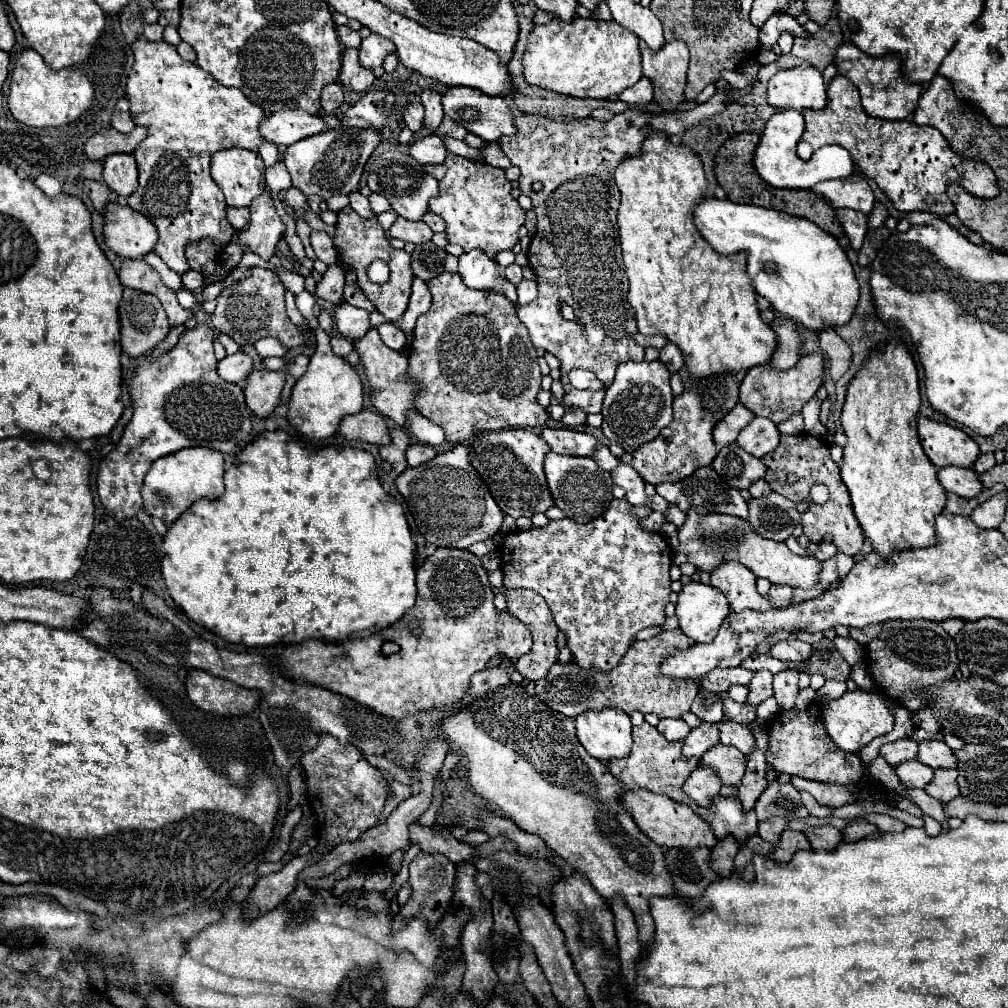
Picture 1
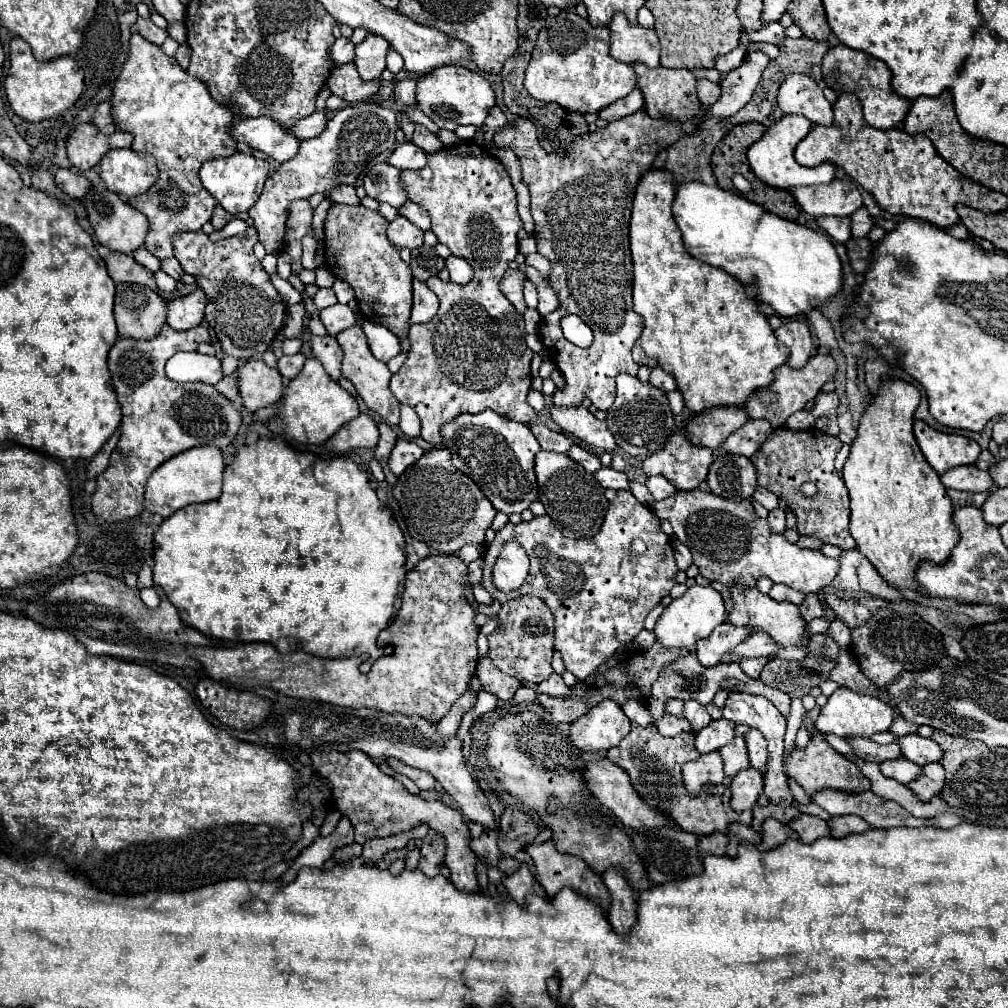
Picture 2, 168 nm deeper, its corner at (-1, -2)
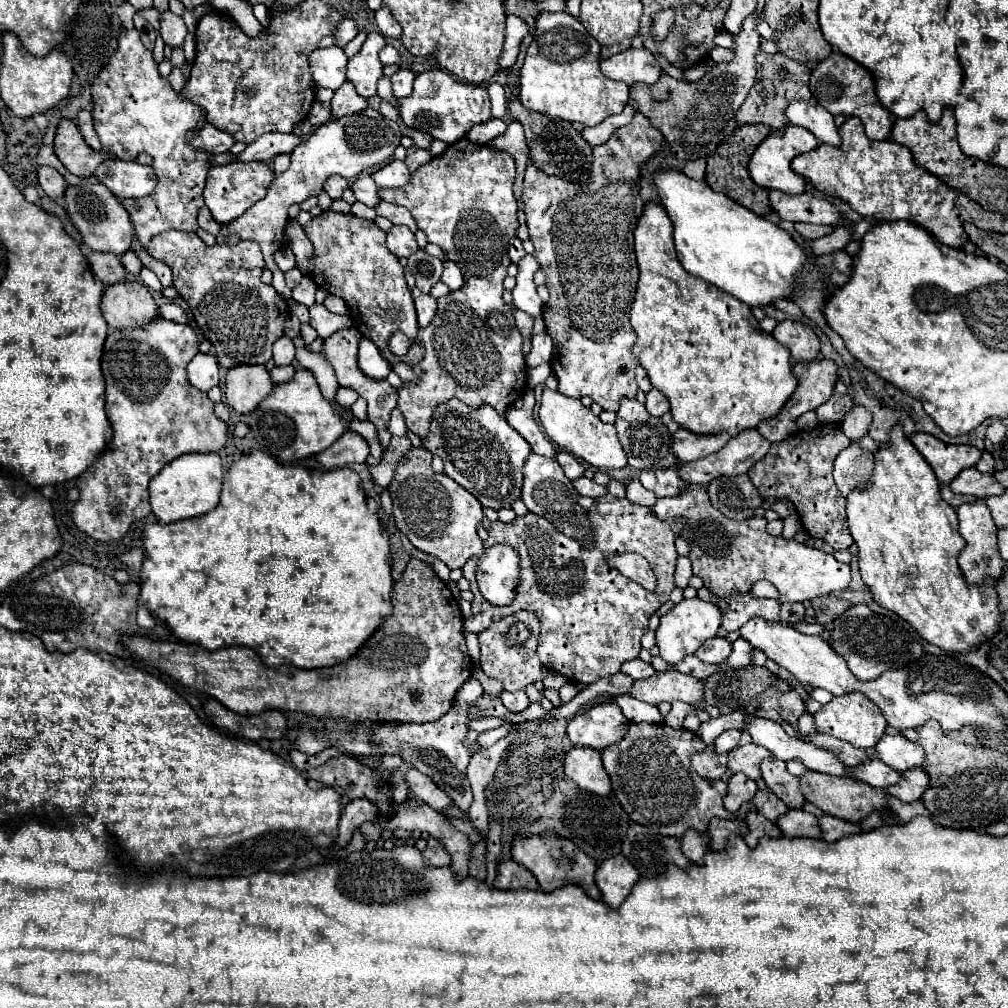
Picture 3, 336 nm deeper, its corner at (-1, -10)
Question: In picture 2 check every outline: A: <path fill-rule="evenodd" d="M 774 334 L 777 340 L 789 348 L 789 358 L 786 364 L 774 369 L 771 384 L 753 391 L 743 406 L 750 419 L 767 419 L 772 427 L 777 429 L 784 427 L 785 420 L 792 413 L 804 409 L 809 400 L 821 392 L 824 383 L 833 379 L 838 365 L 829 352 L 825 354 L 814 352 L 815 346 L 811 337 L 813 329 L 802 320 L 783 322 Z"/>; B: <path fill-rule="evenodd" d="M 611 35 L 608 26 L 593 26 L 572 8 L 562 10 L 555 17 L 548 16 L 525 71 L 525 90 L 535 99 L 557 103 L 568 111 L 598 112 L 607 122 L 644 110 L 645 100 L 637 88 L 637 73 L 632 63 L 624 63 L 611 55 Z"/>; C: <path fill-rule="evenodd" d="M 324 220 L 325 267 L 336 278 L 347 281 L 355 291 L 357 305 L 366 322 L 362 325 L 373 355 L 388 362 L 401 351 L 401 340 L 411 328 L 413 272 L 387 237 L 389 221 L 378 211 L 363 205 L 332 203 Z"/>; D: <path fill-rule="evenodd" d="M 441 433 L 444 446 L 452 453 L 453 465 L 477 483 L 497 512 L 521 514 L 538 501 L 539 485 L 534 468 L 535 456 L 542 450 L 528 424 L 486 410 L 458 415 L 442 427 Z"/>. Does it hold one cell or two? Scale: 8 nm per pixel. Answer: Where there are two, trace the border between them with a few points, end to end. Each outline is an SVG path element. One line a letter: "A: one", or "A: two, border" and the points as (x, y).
A: two, border (813, 351), (811, 356), (799, 368), (792, 368), (786, 365)
B: two, border (636, 88), (626, 96), (607, 104), (598, 112)
C: two, border (366, 321), (378, 322), (400, 340)
D: one

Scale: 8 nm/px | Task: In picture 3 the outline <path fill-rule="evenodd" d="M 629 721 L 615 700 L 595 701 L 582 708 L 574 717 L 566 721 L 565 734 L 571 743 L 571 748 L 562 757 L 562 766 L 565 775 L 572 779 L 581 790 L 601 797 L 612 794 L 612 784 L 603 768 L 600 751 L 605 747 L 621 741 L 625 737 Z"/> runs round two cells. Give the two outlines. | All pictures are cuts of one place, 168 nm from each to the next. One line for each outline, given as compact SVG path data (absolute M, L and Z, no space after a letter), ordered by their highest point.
M615 700L595 701L566 721L564 729L574 747L593 747L599 751L625 737L629 721Z
M574 747L562 757L565 775L581 790L601 797L612 794L612 784L603 768L600 751L593 747Z

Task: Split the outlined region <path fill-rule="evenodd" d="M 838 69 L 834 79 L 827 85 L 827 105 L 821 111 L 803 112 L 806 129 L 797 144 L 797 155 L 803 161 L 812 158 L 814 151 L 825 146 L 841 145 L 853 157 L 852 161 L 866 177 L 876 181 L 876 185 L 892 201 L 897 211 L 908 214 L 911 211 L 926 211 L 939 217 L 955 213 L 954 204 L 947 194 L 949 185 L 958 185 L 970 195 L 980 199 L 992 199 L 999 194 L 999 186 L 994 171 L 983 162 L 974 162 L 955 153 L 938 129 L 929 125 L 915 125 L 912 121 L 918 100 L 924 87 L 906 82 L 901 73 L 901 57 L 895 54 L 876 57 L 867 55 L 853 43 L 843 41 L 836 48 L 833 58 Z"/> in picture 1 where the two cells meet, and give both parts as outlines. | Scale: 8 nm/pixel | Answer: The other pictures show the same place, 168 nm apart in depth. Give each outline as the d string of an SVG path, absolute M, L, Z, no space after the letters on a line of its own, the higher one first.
M843 41L833 58L837 74L850 79L858 88L861 104L867 115L886 121L912 120L924 87L906 82L901 73L901 57L895 54L876 57L867 55L853 43Z
M836 75L827 85L827 105L821 111L803 112L806 129L797 144L797 155L803 161L812 158L814 151L825 146L841 145L853 157L852 161L866 177L876 181L876 185L892 201L897 211L908 214L911 211L926 211L939 217L955 213L954 204L947 194L949 185L958 185L970 195L980 199L992 199L999 194L999 186L994 171L983 162L974 162L955 153L938 129L929 125L915 125L912 120L886 121L867 115L862 108L861 97L854 83L841 75Z

